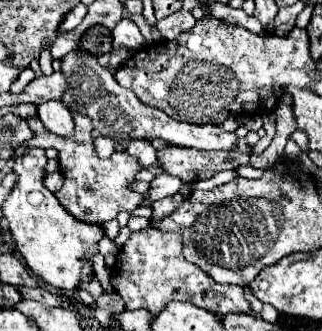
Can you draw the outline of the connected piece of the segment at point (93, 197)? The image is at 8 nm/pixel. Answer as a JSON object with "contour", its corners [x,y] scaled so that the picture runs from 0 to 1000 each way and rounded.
{"contour":[[[227,344],[227,363],[233,369],[227,411],[177,411],[134,381],[121,350],[84,356],[102,417],[96,417],[96,429],[71,429],[59,441],[90,441],[90,435],[140,441],[140,447],[171,447],[183,459],[183,514],[202,532],[202,556],[171,592],[196,616],[196,628],[208,640],[220,640],[239,665],[258,665],[276,677],[320,677],[320,671],[363,659],[363,647],[376,634],[413,640],[425,622],[438,622],[444,592],[425,580],[407,580],[394,562],[419,544],[425,514],[438,514],[432,489],[413,471],[401,471],[394,459],[376,459],[345,477],[307,477],[295,459],[295,441],[289,441],[289,411],[283,408],[289,375],[276,350]]]}

